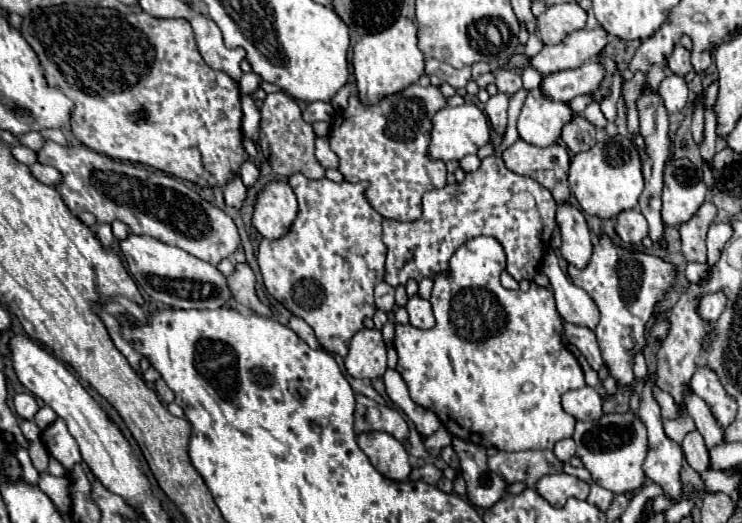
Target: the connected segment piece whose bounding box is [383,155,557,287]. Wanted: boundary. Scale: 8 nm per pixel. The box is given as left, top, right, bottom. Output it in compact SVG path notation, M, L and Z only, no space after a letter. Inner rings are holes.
M497 155L485 157L481 167L465 175L463 183L445 185L443 189L433 189L423 197L423 217L411 223L401 223L395 219L383 219L383 243L387 247L387 269L385 281L393 287L405 285L409 279L423 279L449 273L449 261L453 253L471 237L487 235L495 237L507 257L505 271L515 279L531 281L541 269L541 259L549 249L551 235L555 231L555 211L557 203L553 195L533 181L511 173L503 159ZM519 193L529 193L533 205L517 207L513 201Z

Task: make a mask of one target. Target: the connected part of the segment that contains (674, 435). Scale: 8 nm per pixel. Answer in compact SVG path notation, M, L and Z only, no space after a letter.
M681 413L681 421L663 421L663 429L665 429L665 435L675 441L675 443L681 443L685 433L693 429L693 419L687 415L687 413Z

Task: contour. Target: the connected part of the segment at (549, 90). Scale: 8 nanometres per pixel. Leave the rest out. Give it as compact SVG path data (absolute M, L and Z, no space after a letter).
M591 59L577 69L567 69L547 75L541 83L541 89L555 101L571 101L577 95L597 89L603 77L605 77L603 65Z

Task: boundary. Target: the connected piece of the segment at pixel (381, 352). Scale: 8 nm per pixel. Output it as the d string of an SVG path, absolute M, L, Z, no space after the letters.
M361 329L355 333L349 345L349 355L345 357L345 367L351 377L357 379L379 379L387 371L387 351L385 351L385 341L381 337L379 329Z

